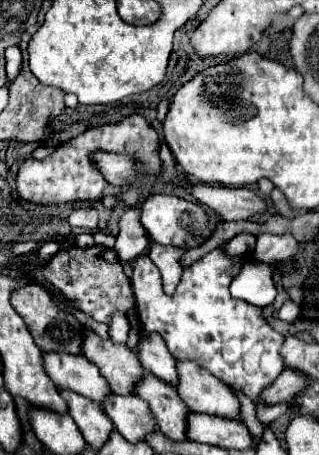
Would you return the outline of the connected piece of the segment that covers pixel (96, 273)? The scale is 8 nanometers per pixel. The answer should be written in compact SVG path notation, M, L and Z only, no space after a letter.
M70 245L50 257L50 261L42 267L42 275L68 303L74 303L94 321L108 325L114 311L128 313L134 309L134 293L114 249L106 249L102 245L80 249Z

